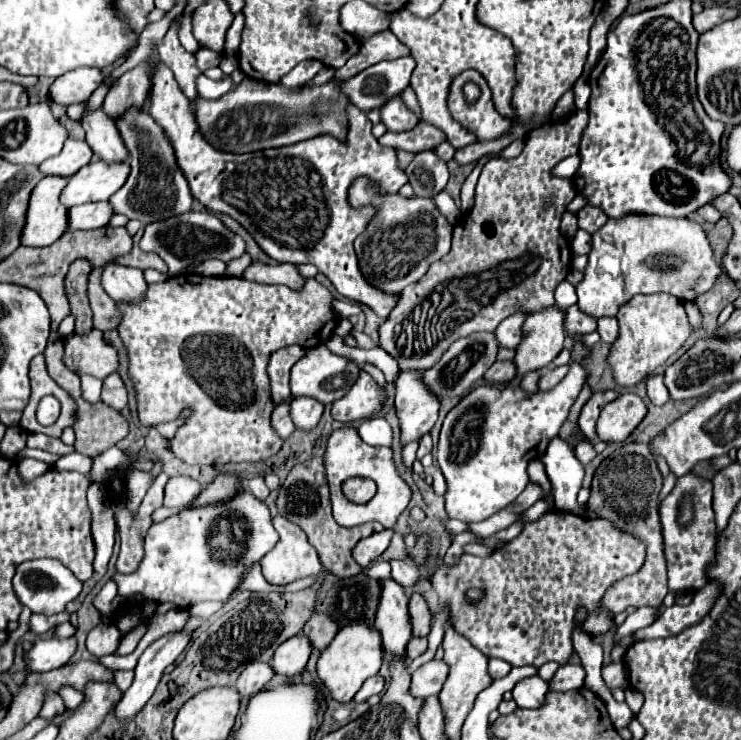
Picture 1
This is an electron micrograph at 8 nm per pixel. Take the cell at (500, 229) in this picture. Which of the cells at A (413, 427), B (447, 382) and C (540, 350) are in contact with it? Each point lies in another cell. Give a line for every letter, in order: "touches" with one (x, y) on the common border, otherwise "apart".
A: touches (411, 370)
B: touches (462, 338)
C: touches (541, 309)

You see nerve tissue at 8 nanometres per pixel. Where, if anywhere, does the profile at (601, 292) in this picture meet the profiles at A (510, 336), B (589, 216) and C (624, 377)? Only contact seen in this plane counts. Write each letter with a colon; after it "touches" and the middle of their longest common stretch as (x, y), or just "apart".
A: apart
B: touches (600, 227)
C: touches (650, 294)

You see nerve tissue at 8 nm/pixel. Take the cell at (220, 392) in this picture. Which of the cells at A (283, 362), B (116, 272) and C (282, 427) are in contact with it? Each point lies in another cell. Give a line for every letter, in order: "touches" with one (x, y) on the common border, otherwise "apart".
A: touches (267, 367)
B: touches (134, 302)
C: touches (272, 426)

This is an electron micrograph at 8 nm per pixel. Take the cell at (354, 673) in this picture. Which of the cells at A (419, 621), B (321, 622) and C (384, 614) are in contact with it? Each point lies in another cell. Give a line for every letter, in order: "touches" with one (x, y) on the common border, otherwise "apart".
A: apart
B: touches (332, 639)
C: touches (381, 638)

